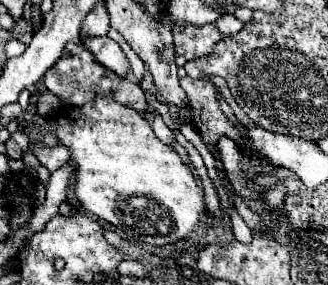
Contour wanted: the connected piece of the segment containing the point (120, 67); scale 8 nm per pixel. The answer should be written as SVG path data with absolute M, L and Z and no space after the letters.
M107 36L93 38L93 40L87 38L83 44L87 46L87 50L93 50L93 56L97 58L97 62L111 68L111 72L115 72L119 76L125 76L129 72L129 62L127 62L123 50L111 38L107 38Z

